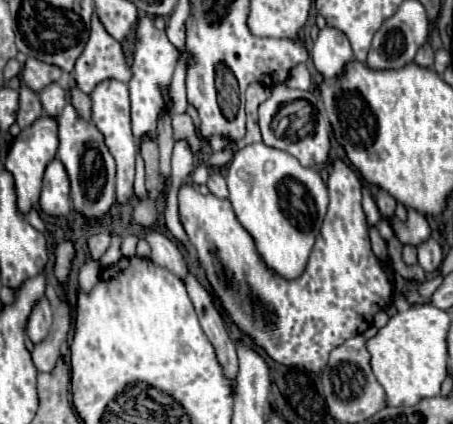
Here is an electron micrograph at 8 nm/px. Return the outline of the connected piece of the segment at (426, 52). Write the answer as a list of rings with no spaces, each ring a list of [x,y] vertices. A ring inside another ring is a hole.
[[[423,43],[417,51],[417,57],[415,57],[415,63],[421,63],[421,67],[433,67],[433,49],[429,43]]]

